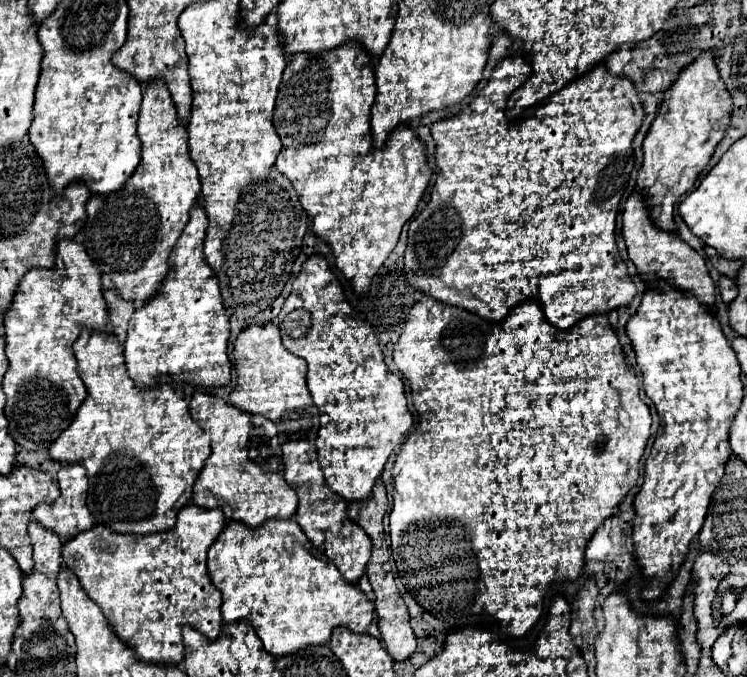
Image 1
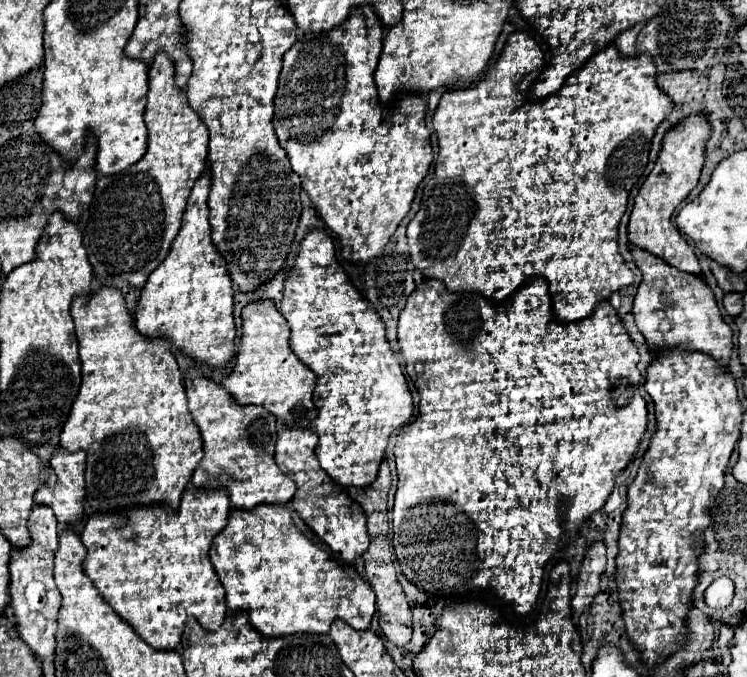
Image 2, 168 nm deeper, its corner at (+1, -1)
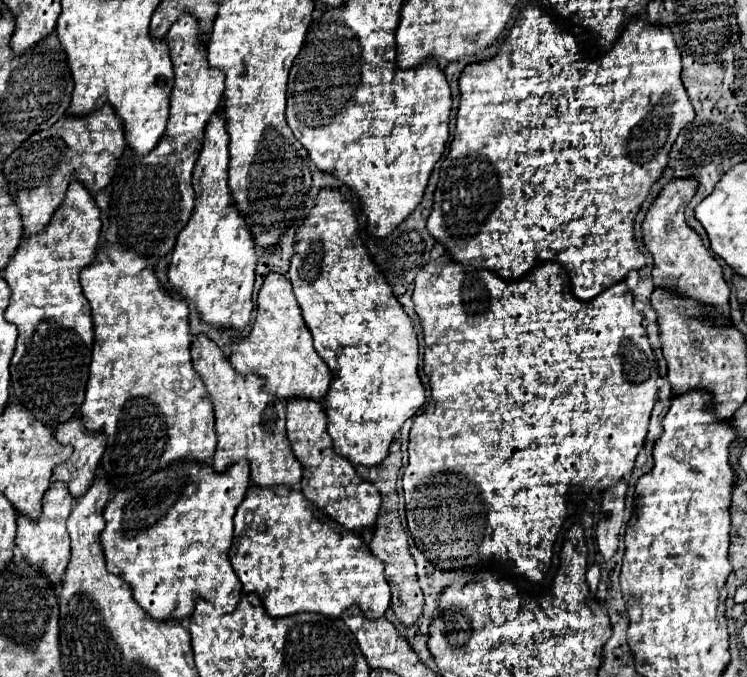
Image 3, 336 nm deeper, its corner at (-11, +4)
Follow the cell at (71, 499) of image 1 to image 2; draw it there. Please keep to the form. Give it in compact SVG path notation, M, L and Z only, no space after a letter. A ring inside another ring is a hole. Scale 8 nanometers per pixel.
M58 448L50 458L50 466L56 470L56 486L40 488L34 494L34 502L50 506L64 526L74 526L82 518L84 508L84 468L86 452L68 452Z

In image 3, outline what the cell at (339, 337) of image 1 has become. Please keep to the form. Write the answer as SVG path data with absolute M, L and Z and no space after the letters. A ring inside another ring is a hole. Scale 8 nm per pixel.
M322 189L316 207L298 229L296 253L292 257L288 279L294 287L306 327L312 333L314 349L332 371L324 411L328 417L328 435L334 441L334 451L346 457L352 465L374 467L388 457L388 447L394 441L396 431L406 419L418 413L426 401L426 395L418 375L418 337L412 321L396 301L384 275L372 263L368 251L362 247L354 207L338 191Z

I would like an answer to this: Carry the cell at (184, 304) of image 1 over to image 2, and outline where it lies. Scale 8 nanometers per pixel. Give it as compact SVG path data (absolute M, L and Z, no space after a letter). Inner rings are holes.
M210 170L194 184L182 218L182 228L174 238L164 262L148 276L140 300L134 310L136 328L144 336L164 336L180 352L206 362L208 366L224 366L234 356L234 290L226 270L224 256L214 246L208 222L208 190Z

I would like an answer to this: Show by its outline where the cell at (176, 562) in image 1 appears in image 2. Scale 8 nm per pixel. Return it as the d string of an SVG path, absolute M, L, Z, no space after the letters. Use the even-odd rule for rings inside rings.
M188 488L182 494L180 506L170 510L166 506L136 506L120 514L94 514L82 530L82 544L88 550L84 572L96 584L106 602L116 614L126 620L144 642L158 650L176 648L180 644L182 628L188 614L196 616L200 626L216 630L226 618L226 598L218 574L210 562L208 550L214 536L226 526L230 514L230 498L224 488Z

